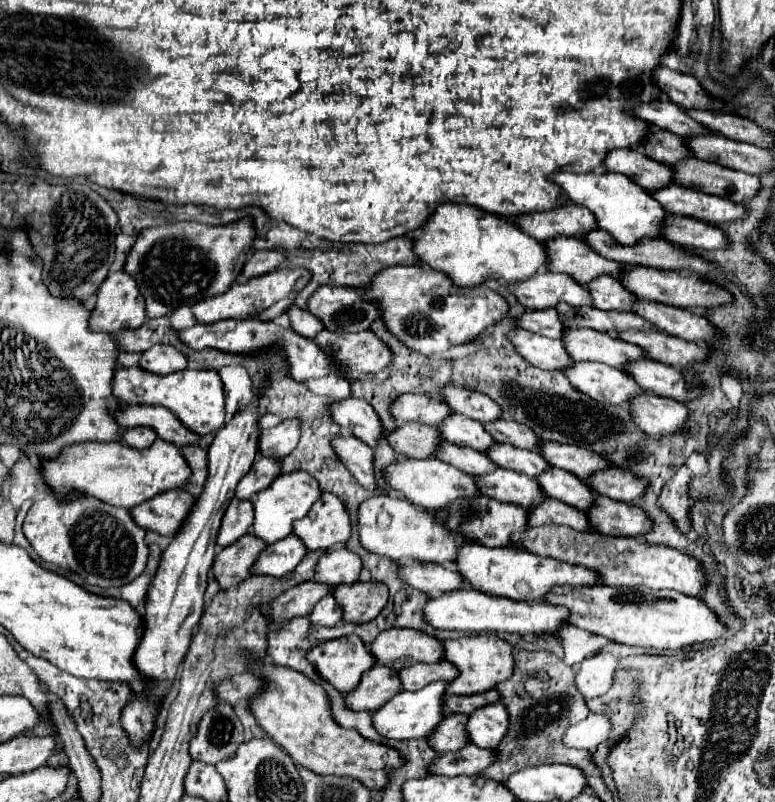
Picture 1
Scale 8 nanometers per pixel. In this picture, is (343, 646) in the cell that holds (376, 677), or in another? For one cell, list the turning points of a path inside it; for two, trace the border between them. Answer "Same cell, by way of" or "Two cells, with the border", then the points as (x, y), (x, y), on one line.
Two cells, with the border (345, 694), (356, 689), (360, 685), (362, 675), (377, 664)

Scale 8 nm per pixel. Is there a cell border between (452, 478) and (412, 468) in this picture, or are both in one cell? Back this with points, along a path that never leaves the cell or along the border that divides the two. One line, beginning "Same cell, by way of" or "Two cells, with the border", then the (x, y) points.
Same cell, by way of (427, 476)

